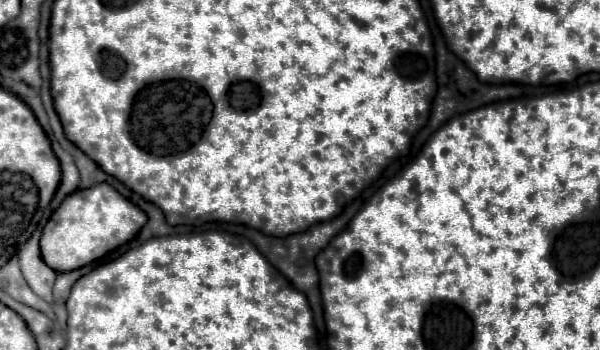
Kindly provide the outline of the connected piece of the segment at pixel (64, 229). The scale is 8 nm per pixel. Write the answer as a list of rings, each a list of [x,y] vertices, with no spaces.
[[[97,184],[85,190],[77,190],[69,194],[61,206],[53,212],[41,236],[41,254],[47,266],[57,272],[69,272],[83,268],[111,250],[119,248],[127,240],[133,240],[137,232],[147,222],[147,214],[123,198],[109,184]]]

